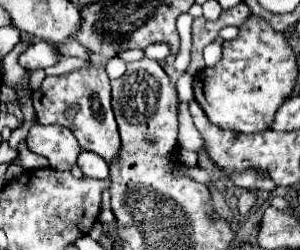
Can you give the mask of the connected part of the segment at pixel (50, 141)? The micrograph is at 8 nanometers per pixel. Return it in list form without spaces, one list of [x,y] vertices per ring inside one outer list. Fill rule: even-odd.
[[[33,125],[26,138],[31,151],[49,159],[49,165],[57,171],[71,171],[81,147],[67,127],[59,125]]]

